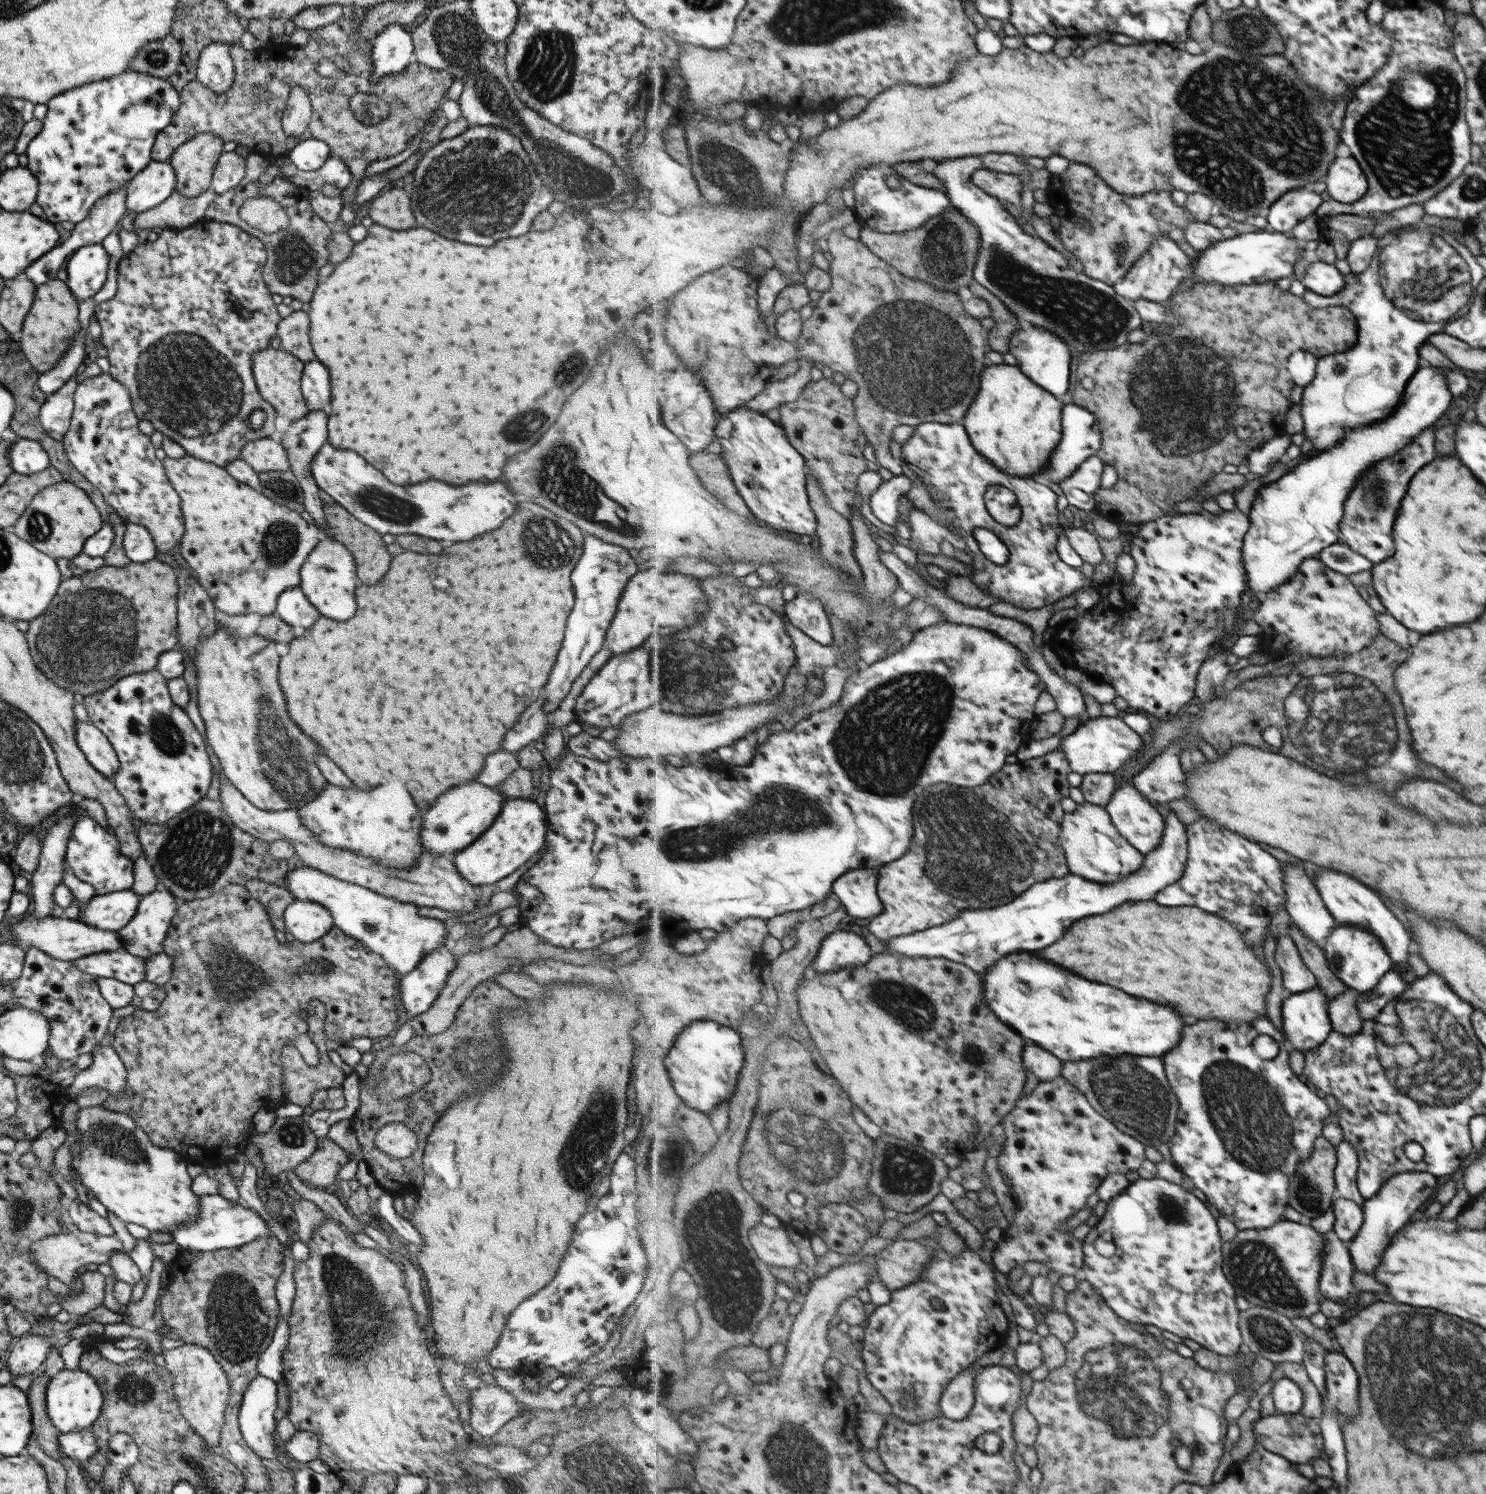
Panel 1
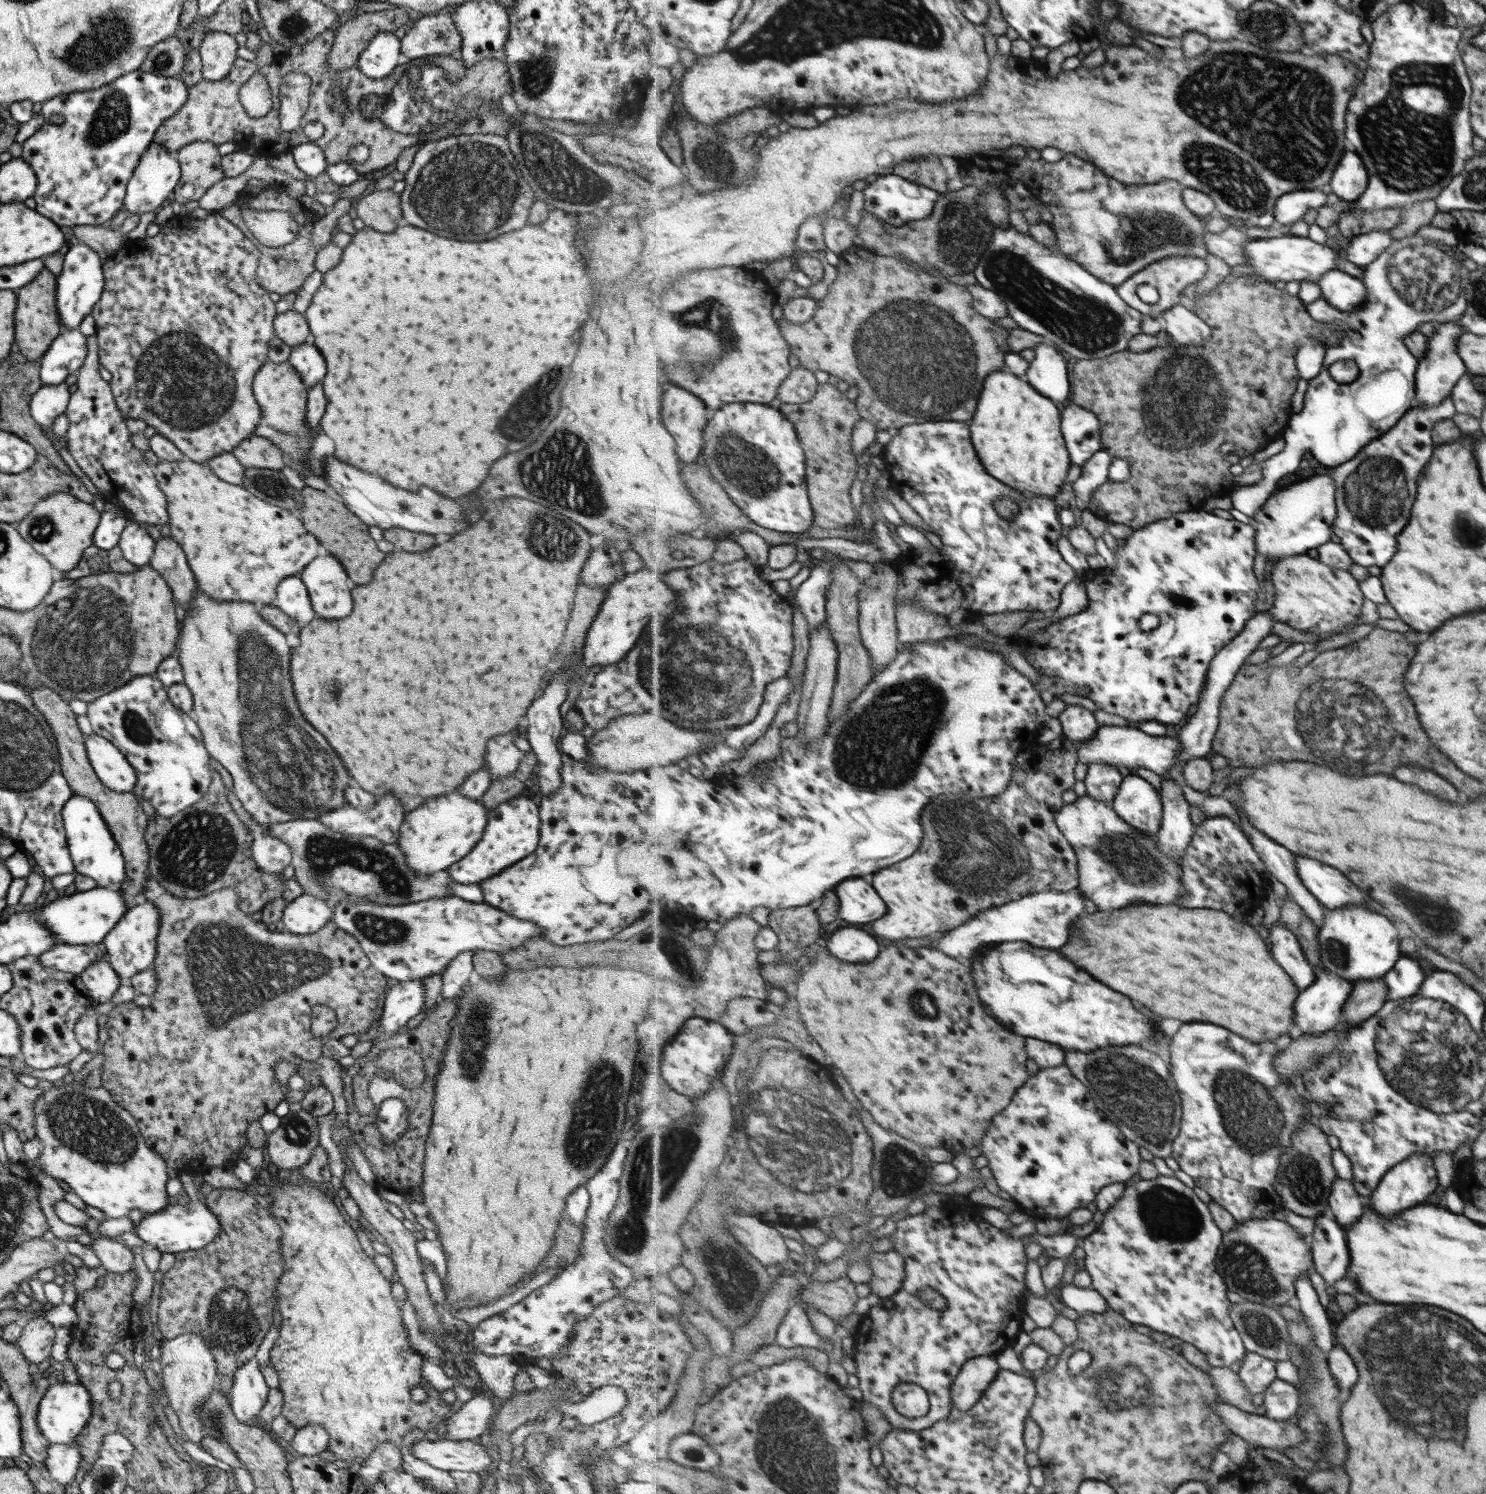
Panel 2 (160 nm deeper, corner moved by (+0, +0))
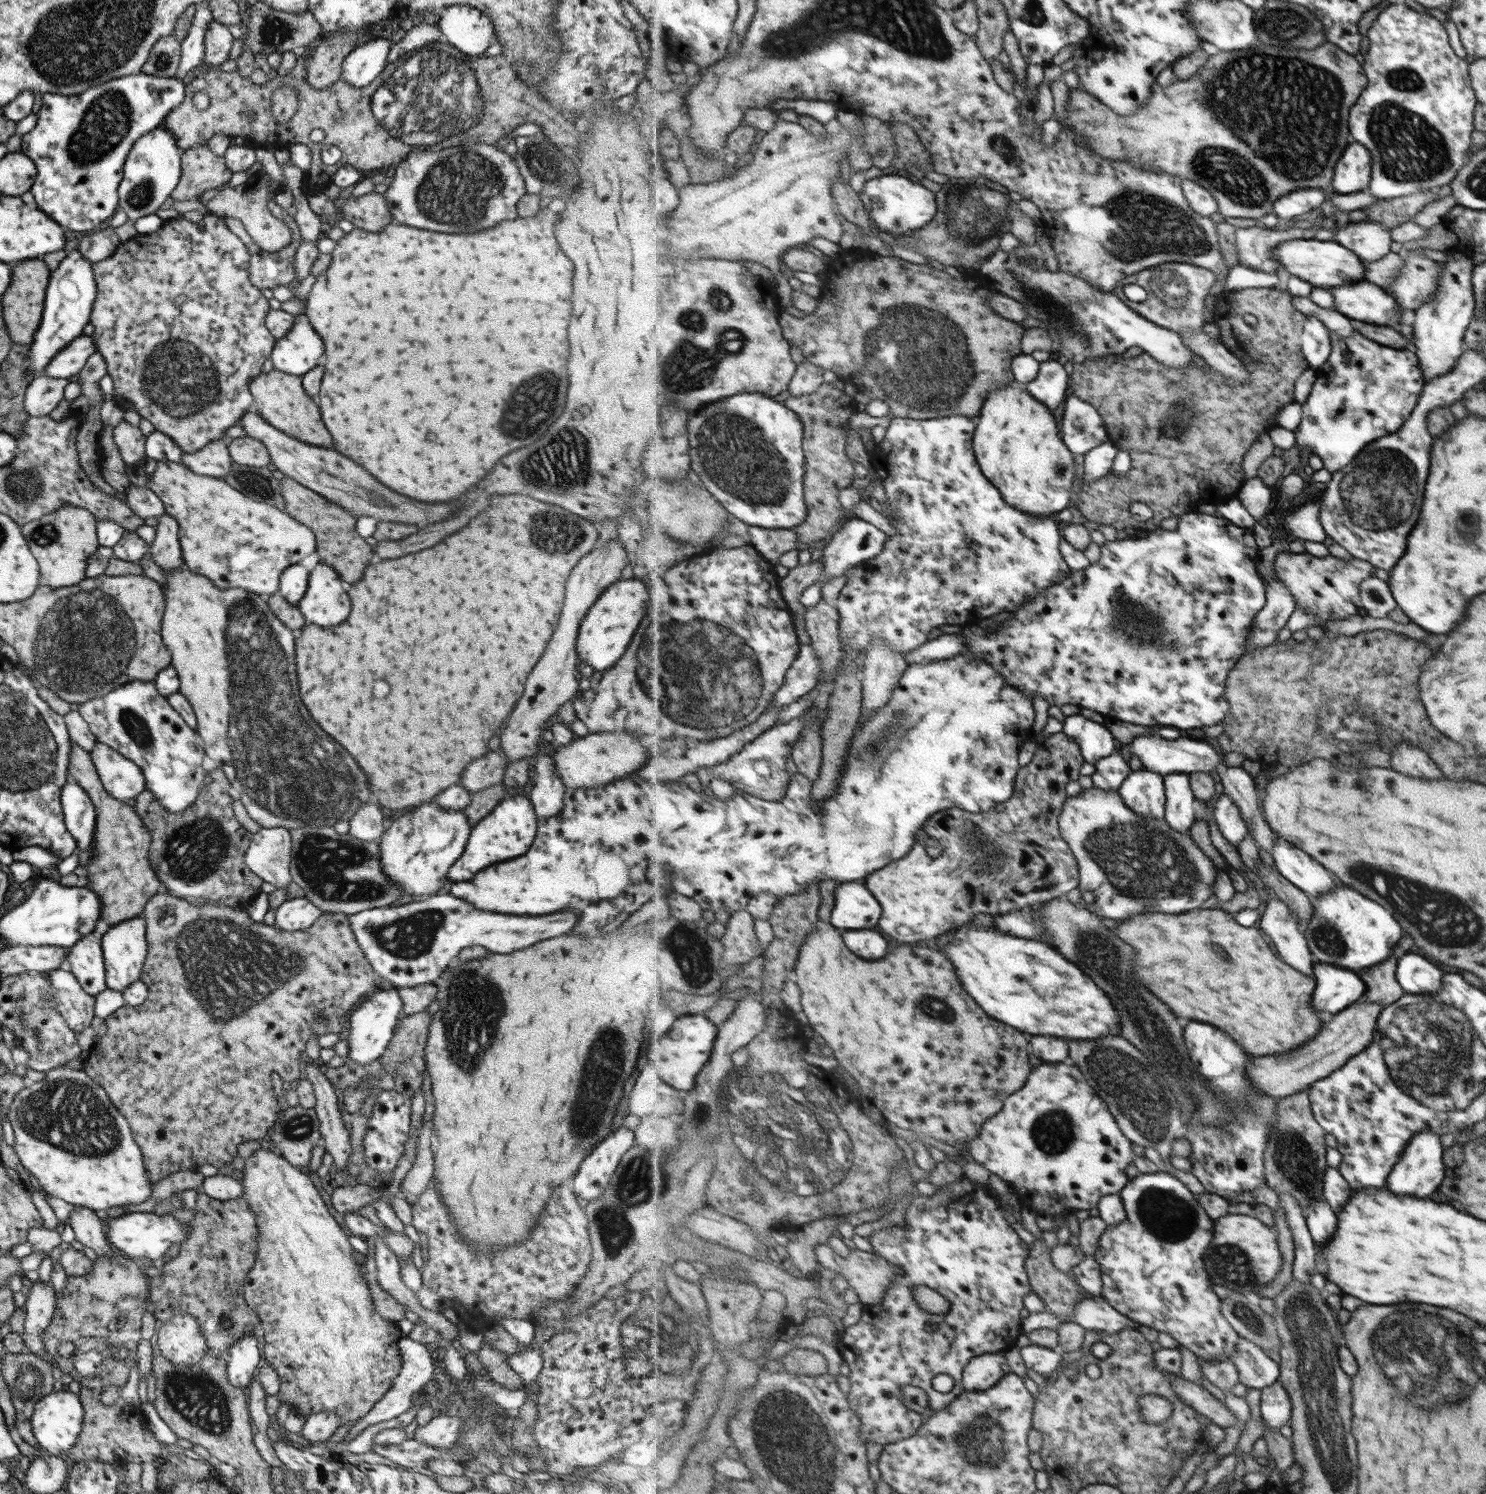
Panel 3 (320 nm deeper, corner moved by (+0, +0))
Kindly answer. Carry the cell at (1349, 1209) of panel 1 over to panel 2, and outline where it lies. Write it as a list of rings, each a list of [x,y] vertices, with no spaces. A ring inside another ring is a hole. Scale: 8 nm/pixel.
[[[1335,1180],[1331,1188],[1330,1203],[1334,1219],[1342,1228],[1348,1228],[1348,1224],[1352,1226],[1352,1222],[1362,1216],[1362,1200],[1349,1180]]]

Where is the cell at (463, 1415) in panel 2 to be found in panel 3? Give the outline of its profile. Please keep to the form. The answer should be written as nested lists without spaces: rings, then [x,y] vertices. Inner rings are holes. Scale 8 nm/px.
[[[438,1410],[429,1422],[423,1426],[418,1425],[412,1439],[423,1442],[426,1446],[450,1450],[455,1446],[463,1428],[462,1417],[444,1415]]]

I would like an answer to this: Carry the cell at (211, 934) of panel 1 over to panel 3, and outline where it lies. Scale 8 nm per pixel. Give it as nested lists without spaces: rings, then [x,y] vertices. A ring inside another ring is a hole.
[[[162,890],[148,899],[142,917],[145,918],[148,954],[144,961],[139,980],[148,987],[147,999],[138,1006],[125,1004],[105,1019],[106,1033],[96,1042],[94,1051],[85,1056],[84,1071],[107,1092],[112,1104],[122,1113],[131,1127],[136,1144],[142,1151],[148,1180],[158,1187],[160,1181],[175,1172],[187,1171],[190,1166],[212,1165],[222,1167],[238,1156],[239,1145],[252,1140],[261,1140],[279,1120],[285,1103],[274,1092],[272,1072],[277,1072],[282,1080],[296,1082],[303,1078],[300,1054],[306,1048],[309,1036],[314,1032],[325,1035],[338,1034],[350,1024],[352,1006],[362,996],[380,987],[379,977],[369,960],[363,956],[362,949],[355,941],[348,915],[322,911],[312,926],[301,931],[285,931],[265,923],[255,923],[246,911],[240,911],[226,904],[190,904],[177,896]],[[317,1014],[323,1014],[328,1022],[318,1022]]]

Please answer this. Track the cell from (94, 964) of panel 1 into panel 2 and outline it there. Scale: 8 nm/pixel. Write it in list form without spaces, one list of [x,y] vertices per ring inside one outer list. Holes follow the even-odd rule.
[[[60,943],[35,957],[42,966],[79,975],[94,961],[107,960],[102,944],[69,945]]]

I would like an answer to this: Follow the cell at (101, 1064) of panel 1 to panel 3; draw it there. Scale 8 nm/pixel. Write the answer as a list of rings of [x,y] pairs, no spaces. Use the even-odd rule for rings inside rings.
[[[68,967],[44,971],[42,975],[49,982],[55,1008],[62,1015],[66,1025],[77,1034],[91,1026],[95,1017],[95,997],[88,994]]]

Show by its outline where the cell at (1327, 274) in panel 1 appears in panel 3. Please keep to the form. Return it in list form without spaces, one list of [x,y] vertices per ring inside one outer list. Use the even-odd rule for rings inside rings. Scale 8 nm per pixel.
[[[1364,281],[1330,290],[1336,310],[1348,319],[1390,326],[1400,326],[1402,306],[1379,285]]]

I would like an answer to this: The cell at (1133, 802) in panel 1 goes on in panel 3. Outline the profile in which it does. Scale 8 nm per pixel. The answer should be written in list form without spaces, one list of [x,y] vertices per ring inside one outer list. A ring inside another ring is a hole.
[[[1146,768],[1133,772],[1119,792],[1134,812],[1158,820],[1167,819],[1167,784],[1158,772]]]

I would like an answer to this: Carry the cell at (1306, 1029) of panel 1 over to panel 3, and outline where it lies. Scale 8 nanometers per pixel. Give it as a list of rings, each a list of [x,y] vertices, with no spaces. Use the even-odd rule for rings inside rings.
[[[1316,963],[1316,980],[1320,980],[1320,988],[1316,988],[1316,1008],[1320,1012],[1338,1014],[1356,1002],[1367,985],[1358,972],[1328,963]]]

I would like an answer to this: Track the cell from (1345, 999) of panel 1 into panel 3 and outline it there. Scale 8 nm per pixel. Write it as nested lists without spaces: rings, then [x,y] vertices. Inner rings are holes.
[[[1401,953],[1390,955],[1375,967],[1359,971],[1361,979],[1367,984],[1366,1002],[1380,1003],[1383,1006],[1392,1004],[1404,996],[1403,986],[1397,980],[1397,965]]]

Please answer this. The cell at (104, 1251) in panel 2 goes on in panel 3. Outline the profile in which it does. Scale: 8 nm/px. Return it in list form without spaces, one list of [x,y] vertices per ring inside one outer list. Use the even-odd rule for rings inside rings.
[[[75,1205],[68,1223],[74,1230],[76,1241],[82,1243],[84,1247],[92,1248],[98,1256],[112,1258],[116,1255],[117,1251],[110,1246],[108,1238],[102,1230],[100,1218],[91,1208]]]

